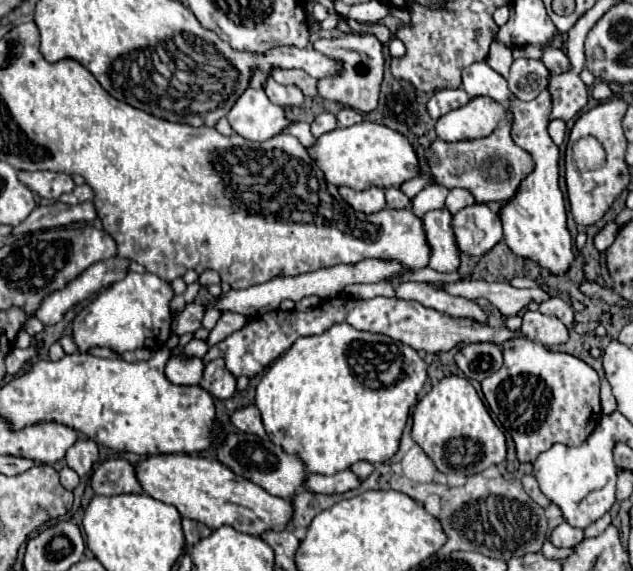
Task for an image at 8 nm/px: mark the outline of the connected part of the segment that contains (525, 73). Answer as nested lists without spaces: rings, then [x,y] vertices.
[[[517,58],[511,64],[507,82],[509,82],[509,90],[519,100],[533,100],[543,88],[549,86],[549,78],[551,74],[541,60]]]

